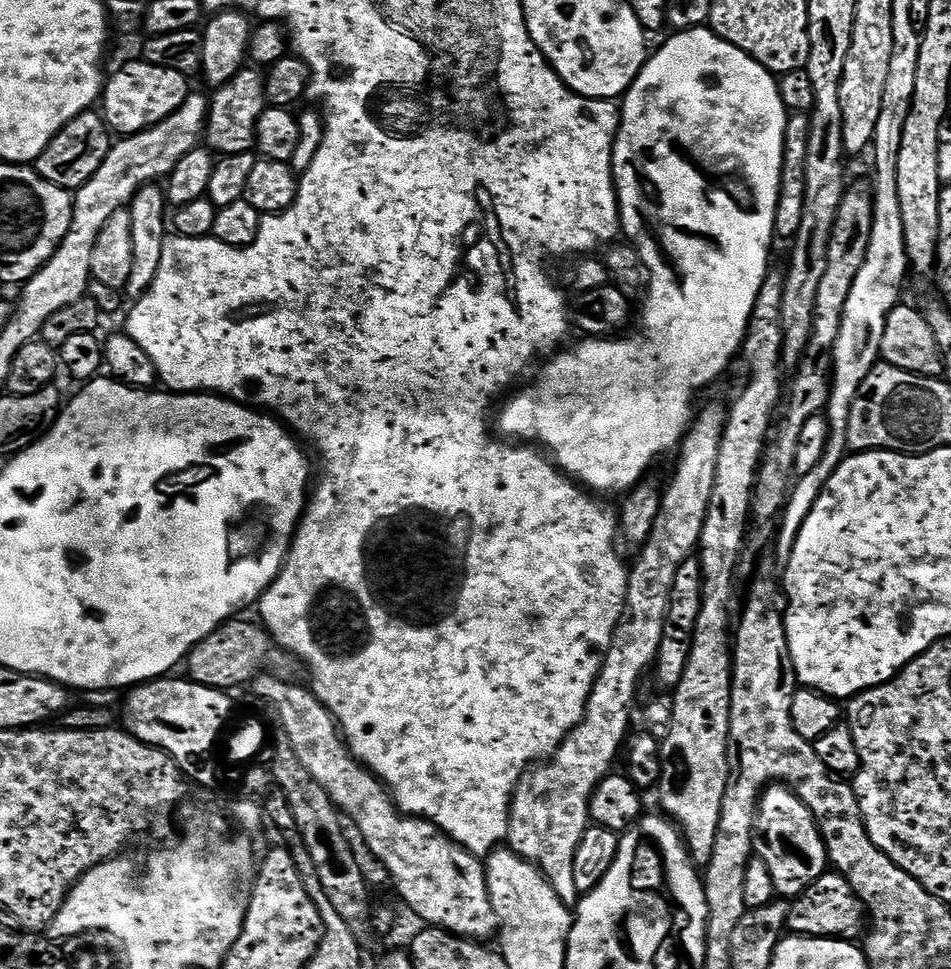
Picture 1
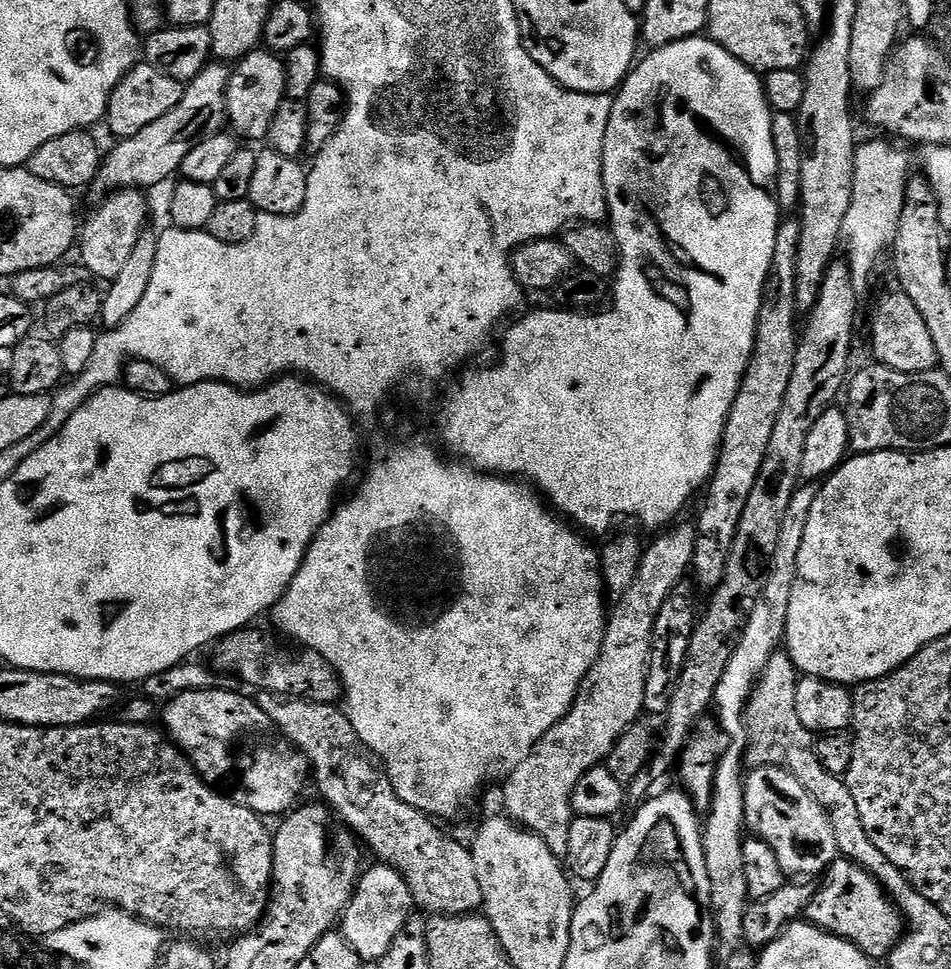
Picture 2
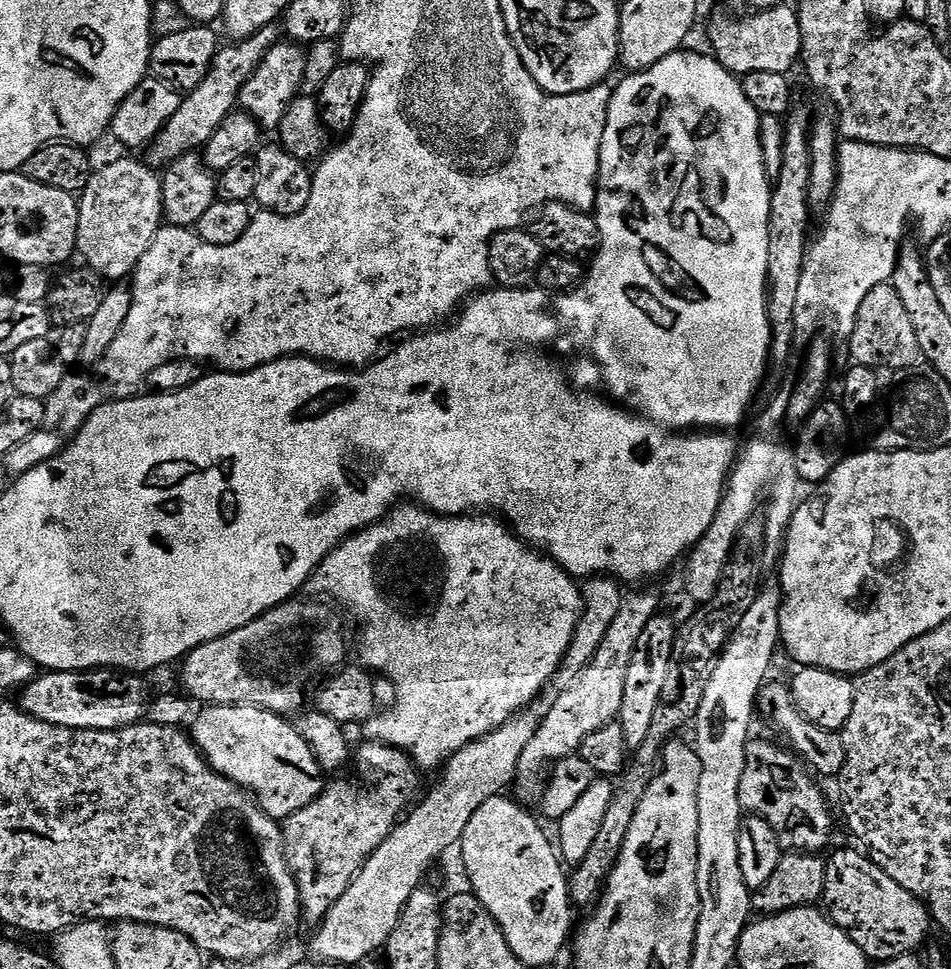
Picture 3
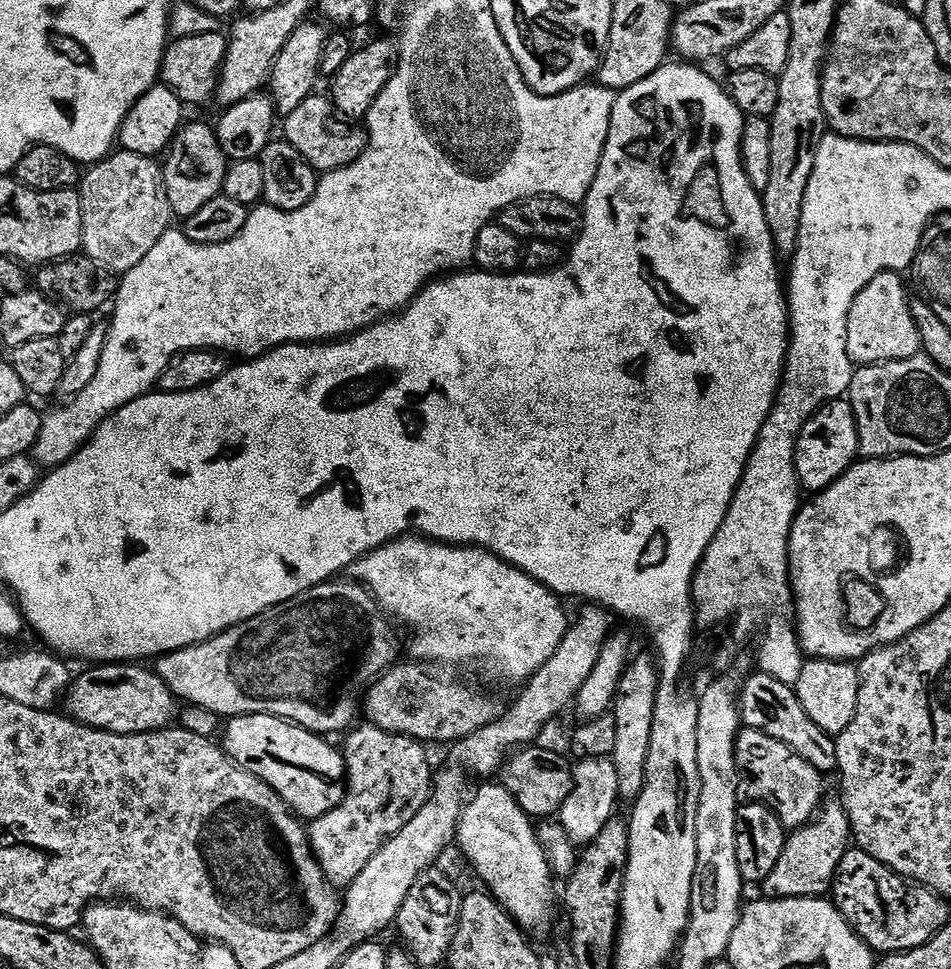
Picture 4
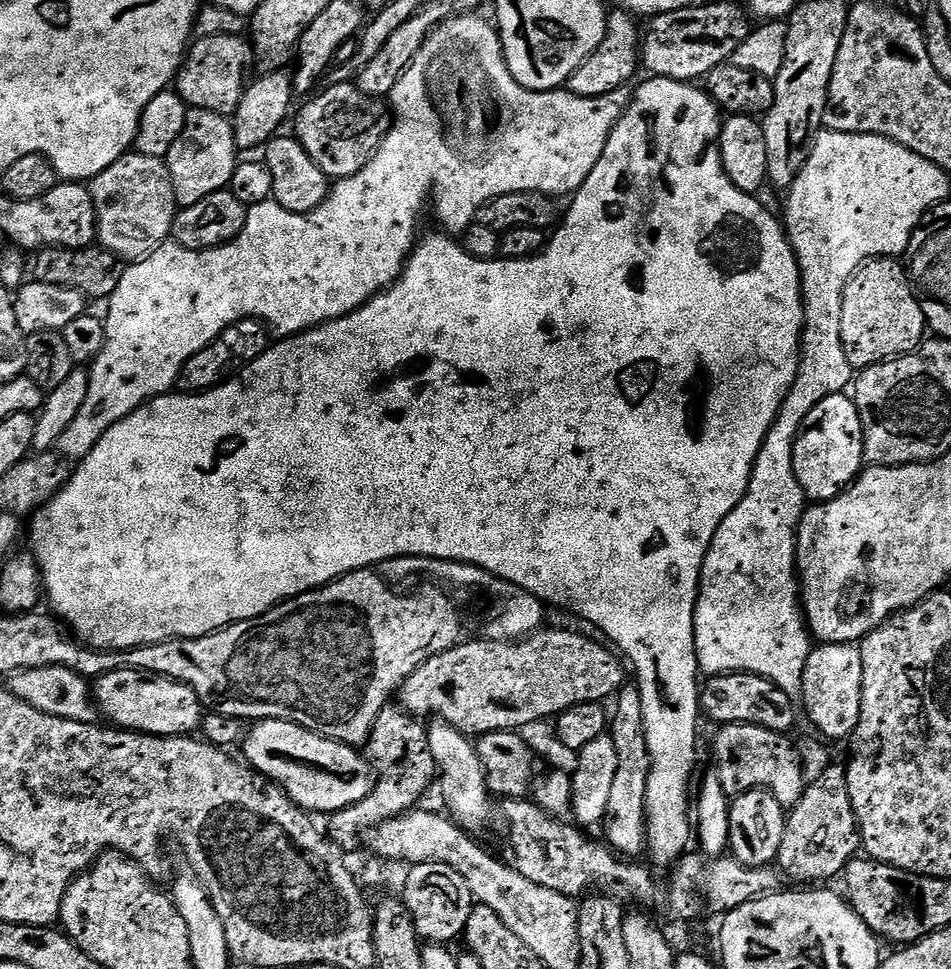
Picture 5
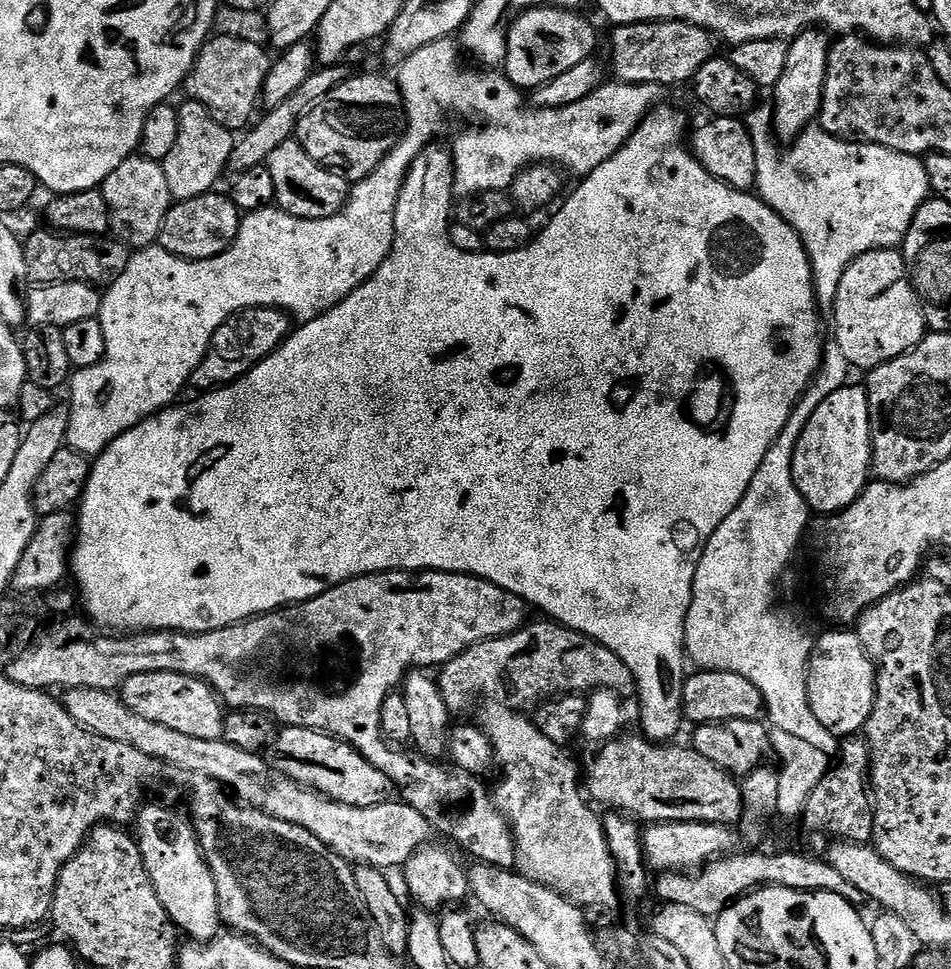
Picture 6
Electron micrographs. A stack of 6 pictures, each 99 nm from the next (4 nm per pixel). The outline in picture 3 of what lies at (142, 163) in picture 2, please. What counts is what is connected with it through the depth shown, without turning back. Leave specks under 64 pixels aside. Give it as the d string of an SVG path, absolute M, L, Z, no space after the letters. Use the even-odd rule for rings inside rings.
M273 26L258 30L258 34L245 40L225 43L217 52L206 78L202 78L201 84L181 99L174 118L166 122L166 126L152 141L146 152L147 163L152 166L167 166L188 152L203 149L210 142L214 130L218 130L218 126L222 126L224 119L237 107L242 86L246 86L254 70L258 70L262 58L281 36L281 29Z

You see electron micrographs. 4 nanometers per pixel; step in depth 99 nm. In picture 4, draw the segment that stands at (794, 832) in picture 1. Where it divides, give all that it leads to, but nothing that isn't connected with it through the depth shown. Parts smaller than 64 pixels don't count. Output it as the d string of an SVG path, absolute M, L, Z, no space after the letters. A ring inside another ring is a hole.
M744 728L736 737L736 763L742 766L740 772L740 795L745 801L764 804L777 815L785 829L795 830L808 823L820 810L822 795L820 796L820 780L822 773L810 766L806 758L794 754L790 746L778 742L778 738L770 738L767 730L759 732L753 728Z

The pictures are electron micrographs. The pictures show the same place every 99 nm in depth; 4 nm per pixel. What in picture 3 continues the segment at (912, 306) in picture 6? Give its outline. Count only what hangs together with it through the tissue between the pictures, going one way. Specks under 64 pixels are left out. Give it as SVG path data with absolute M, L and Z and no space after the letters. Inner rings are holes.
M891 283L879 284L866 294L866 302L856 315L856 325L850 337L852 356L855 363L862 368L906 368L917 367L916 363L924 360L922 346L918 346L918 334L914 330L914 322L910 322L910 314L906 314L906 306L902 306L902 298L898 298L898 290Z

